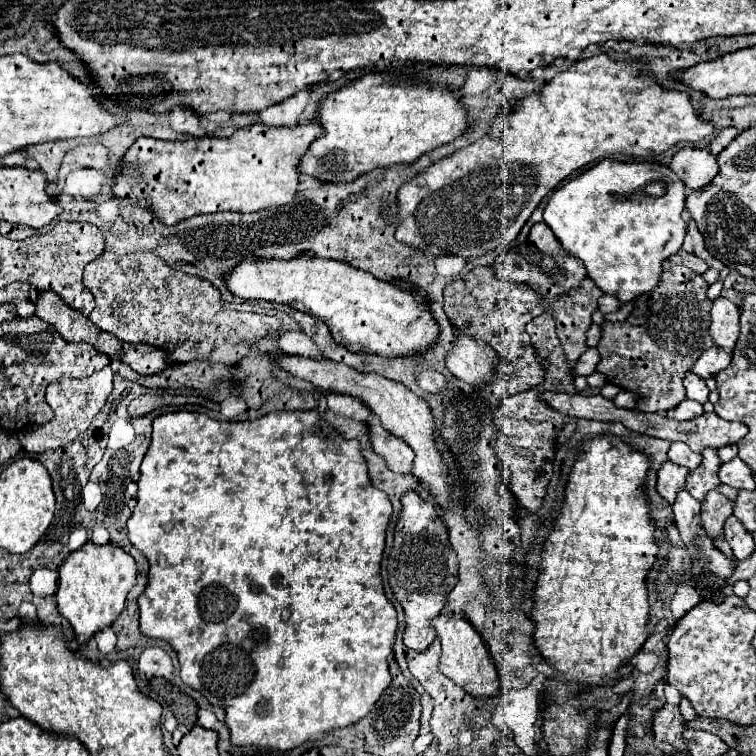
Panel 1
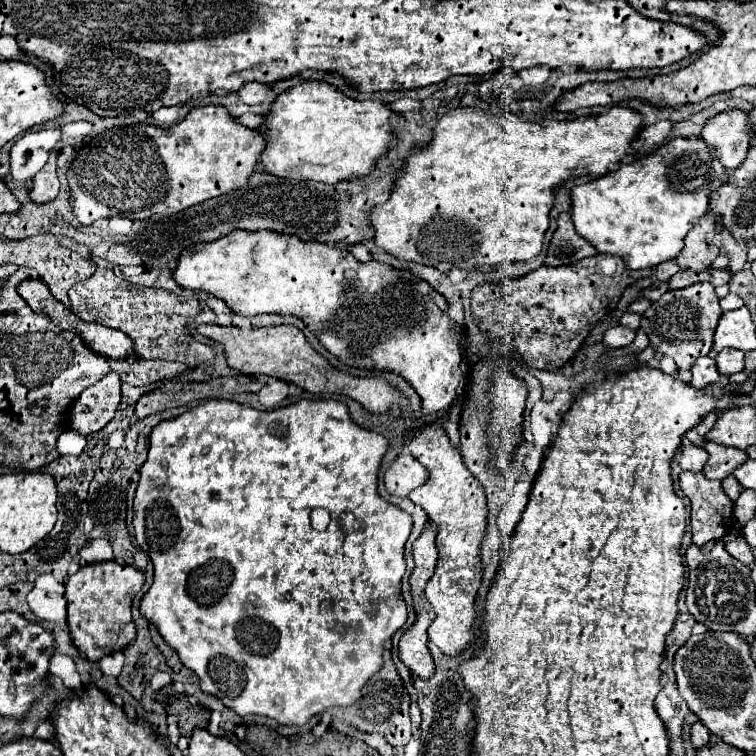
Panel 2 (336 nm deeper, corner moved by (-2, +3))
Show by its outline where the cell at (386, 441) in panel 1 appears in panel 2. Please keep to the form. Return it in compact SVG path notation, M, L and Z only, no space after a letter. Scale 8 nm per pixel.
M405 451L405 453L399 453L399 457L387 469L385 487L389 495L407 497L415 487L423 485L427 479L429 479L427 469Z

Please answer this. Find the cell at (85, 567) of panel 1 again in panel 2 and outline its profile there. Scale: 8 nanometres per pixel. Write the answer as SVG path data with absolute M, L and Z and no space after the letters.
M115 561L83 565L77 573L69 575L69 581L65 583L67 625L73 643L89 661L99 661L105 655L125 651L131 645L137 635L131 617L131 605L143 583L145 575L141 571Z

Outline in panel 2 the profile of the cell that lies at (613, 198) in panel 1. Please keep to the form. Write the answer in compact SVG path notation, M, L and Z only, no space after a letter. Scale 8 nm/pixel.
M677 137L673 141L667 141L655 153L645 155L643 159L635 159L633 163L621 165L613 173L607 173L585 185L577 185L571 191L571 217L577 233L591 245L595 245L601 253L623 257L623 261L631 269L657 267L659 263L669 261L671 257L677 257L681 253L685 235L709 209L709 193L719 189L719 185L727 183L727 177L731 177L731 171L723 167L717 157L713 157L701 137Z

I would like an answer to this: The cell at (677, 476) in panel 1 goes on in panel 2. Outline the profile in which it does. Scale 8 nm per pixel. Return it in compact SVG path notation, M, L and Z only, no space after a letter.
M683 471L679 483L691 499L693 543L705 545L707 541L723 539L733 525L733 501L725 497L721 481L707 481L703 473Z

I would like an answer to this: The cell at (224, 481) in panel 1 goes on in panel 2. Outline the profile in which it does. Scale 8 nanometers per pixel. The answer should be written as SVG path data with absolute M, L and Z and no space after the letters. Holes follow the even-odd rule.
M207 401L207 403L201 403L197 405L195 409L175 417L175 419L169 419L169 421L161 421L149 435L149 457L147 461L143 463L141 467L141 479L139 479L139 485L137 485L137 493L135 493L135 503L133 503L133 525L135 525L135 539L139 543L139 547L147 553L147 557L153 561L155 565L155 581L151 585L151 589L145 593L143 601L141 601L141 615L151 621L161 637L165 639L167 645L171 645L177 653L179 653L179 659L181 663L195 671L199 675L199 681L201 681L201 689L209 695L215 695L219 697L229 709L233 709L237 715L265 715L265 717L271 717L275 719L277 723L281 725L305 725L313 715L325 711L327 707L333 707L333 705L339 705L339 707L347 707L347 705L353 705L357 699L359 699L359 693L361 693L361 687L369 681L371 675L375 675L381 665L383 665L383 643L387 639L391 639L391 635L407 621L407 607L405 607L405 601L401 597L401 579L405 575L405 543L409 539L409 533L411 533L411 527L413 527L413 521L411 521L411 515L401 511L399 507L387 503L379 493L377 493L377 475L379 475L379 467L381 467L381 459L383 455L387 453L389 449L389 441L381 435L381 433L375 433L375 431L367 431L359 425L353 423L353 419L349 417L349 409L345 403L341 401L299 401L299 403L291 403L287 407L279 407L279 409L273 409L273 411L257 411L249 405L241 405L241 403L235 403L235 401ZM315 507L325 507L331 511L331 523L327 527L325 533L317 533L313 527L311 527L311 519L309 519L309 513L315 509Z

